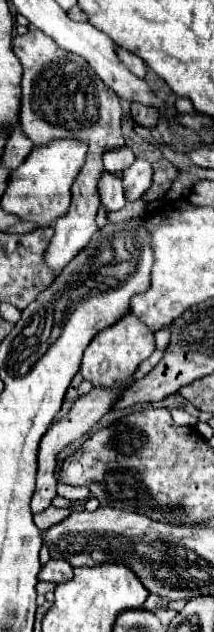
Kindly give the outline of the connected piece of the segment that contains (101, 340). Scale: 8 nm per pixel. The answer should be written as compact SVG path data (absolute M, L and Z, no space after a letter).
M128 311L114 325L96 333L84 353L80 373L94 385L124 385L138 365L154 353L154 349L154 333L148 331L148 327L144 327L144 323L132 311Z

